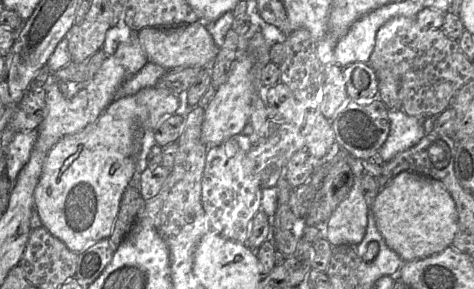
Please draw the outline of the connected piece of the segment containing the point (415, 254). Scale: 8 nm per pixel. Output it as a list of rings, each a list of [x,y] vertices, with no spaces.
[[[401,171],[379,186],[372,201],[368,201],[375,216],[378,230],[387,245],[394,250],[403,262],[410,262],[436,255],[450,247],[458,229],[456,204],[442,182],[411,171]]]

